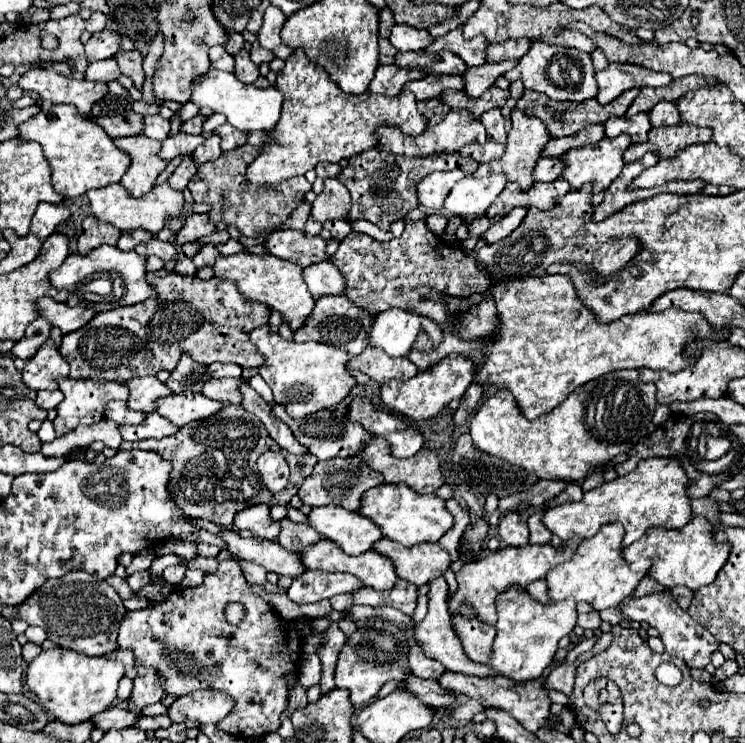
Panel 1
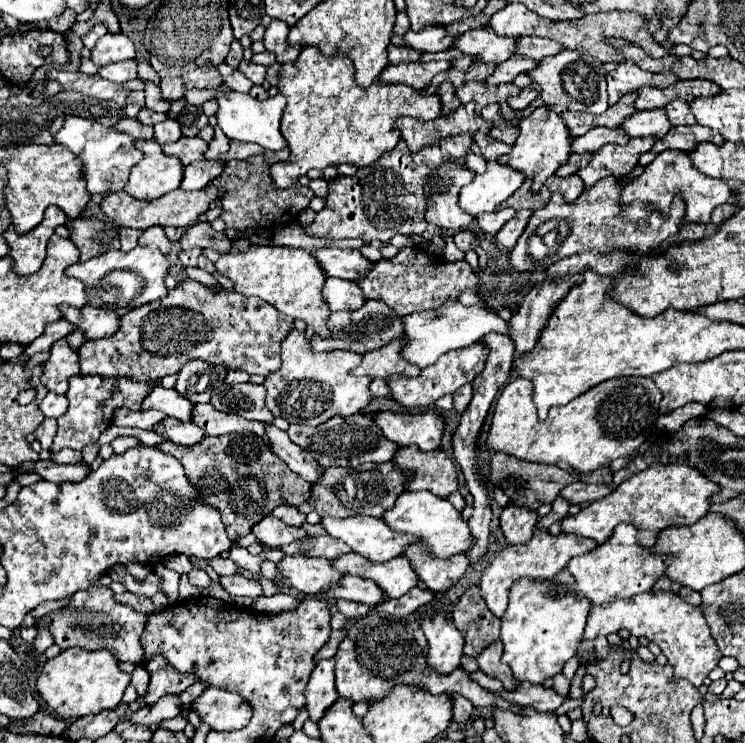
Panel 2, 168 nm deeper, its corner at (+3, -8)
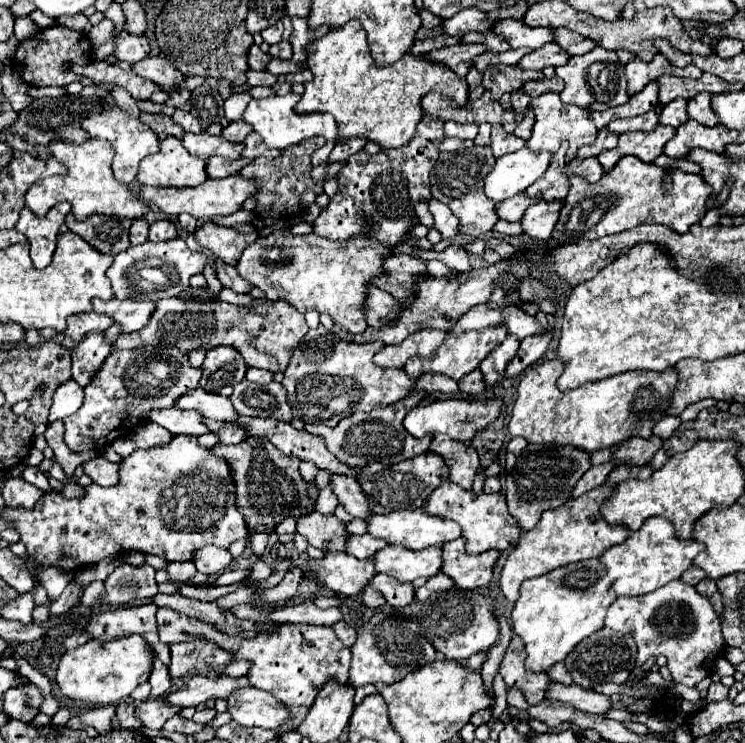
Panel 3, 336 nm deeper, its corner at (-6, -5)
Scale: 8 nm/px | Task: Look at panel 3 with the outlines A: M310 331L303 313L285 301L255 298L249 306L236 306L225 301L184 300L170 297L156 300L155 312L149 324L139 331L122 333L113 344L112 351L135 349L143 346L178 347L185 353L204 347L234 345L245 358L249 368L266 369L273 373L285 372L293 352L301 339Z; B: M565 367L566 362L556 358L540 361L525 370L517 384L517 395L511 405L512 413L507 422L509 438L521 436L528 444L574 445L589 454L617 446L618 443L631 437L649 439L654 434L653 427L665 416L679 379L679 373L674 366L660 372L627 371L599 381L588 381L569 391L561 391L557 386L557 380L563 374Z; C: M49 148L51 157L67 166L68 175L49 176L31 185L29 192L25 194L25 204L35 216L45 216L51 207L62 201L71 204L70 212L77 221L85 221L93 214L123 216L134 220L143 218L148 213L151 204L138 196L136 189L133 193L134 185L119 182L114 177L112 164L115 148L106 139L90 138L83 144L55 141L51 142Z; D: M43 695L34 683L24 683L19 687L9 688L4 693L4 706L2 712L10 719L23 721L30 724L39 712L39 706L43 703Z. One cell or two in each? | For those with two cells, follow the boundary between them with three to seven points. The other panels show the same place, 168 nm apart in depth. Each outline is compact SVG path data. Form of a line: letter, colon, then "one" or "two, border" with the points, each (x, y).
A: one
B: one
C: one
D: one

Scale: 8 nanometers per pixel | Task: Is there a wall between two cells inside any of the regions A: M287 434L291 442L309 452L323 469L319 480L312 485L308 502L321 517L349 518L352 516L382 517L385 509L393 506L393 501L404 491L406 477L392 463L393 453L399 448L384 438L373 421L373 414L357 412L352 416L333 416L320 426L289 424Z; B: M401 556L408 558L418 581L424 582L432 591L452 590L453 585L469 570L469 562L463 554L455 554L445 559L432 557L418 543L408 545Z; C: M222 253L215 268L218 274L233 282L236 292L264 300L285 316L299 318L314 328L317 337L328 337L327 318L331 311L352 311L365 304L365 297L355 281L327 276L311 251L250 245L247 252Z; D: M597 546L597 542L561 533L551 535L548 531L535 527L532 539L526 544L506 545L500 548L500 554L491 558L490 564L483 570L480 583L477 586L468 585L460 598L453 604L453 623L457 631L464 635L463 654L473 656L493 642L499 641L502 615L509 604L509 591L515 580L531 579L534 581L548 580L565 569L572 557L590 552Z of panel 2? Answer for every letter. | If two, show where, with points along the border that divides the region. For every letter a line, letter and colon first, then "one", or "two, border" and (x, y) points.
A: two, border (391, 461), (366, 462), (356, 466), (328, 466), (322, 468)
B: one
C: two, border (327, 277), (322, 282), (320, 295), (331, 310)
D: two, border (477, 585), (479, 596), (485, 603), (485, 606), (500, 619)

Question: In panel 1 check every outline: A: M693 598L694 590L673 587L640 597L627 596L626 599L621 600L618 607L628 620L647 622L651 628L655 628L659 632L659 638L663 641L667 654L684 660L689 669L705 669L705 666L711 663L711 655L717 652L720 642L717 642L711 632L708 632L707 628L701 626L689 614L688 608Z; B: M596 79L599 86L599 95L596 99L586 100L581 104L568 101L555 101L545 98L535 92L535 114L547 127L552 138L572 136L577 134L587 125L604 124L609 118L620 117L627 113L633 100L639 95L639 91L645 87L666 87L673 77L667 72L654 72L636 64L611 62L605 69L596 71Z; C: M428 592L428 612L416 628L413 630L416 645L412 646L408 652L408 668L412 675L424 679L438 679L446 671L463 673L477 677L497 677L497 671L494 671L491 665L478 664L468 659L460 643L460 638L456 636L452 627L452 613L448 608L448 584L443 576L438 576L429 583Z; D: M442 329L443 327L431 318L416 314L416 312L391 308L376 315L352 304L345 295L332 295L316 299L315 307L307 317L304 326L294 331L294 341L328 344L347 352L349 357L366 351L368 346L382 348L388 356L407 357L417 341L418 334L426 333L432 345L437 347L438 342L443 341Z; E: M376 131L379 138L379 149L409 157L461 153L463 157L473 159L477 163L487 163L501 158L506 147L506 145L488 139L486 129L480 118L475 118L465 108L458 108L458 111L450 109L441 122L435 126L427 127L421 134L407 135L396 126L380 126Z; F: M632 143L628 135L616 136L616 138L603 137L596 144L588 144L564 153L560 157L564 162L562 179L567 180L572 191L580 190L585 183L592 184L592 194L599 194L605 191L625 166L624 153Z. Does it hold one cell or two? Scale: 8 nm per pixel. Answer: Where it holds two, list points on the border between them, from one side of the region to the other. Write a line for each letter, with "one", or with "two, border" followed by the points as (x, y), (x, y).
A: two, border (670, 589), (672, 597), (687, 610)
B: two, border (639, 89), (636, 87), (626, 89), (608, 103), (600, 103), (596, 98)
C: two, border (417, 643), (428, 657), (437, 660), (446, 670)
D: two, border (375, 314), (371, 321), (370, 329), (367, 332), (367, 343), (369, 345)
E: two, border (487, 139), (481, 144), (478, 142), (467, 144), (460, 152)
F: one

